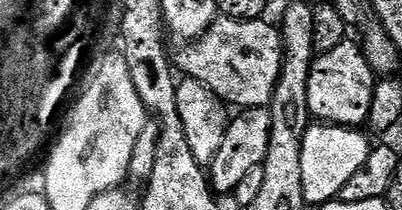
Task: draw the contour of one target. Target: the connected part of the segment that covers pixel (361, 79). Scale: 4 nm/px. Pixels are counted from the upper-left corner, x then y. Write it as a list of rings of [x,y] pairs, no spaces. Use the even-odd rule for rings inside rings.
[[[352,39],[338,43],[338,47],[334,47],[334,51],[319,54],[312,62],[310,83],[308,84],[308,106],[313,118],[325,125],[363,126],[370,115],[370,99],[374,99],[374,87],[377,80],[378,74],[373,71],[370,63],[365,59],[363,48],[357,42],[355,45]]]

